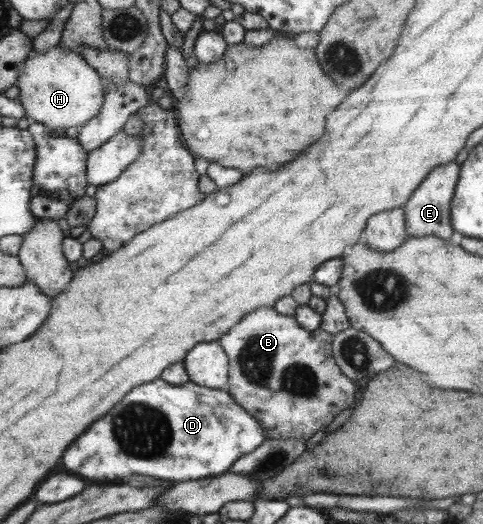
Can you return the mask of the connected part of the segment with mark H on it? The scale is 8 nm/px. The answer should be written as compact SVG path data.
M60 44L33 53L21 67L20 73L16 83L19 100L30 122L46 124L50 129L80 128L98 117L102 105L105 105L106 89L101 75L78 51L68 50Z

